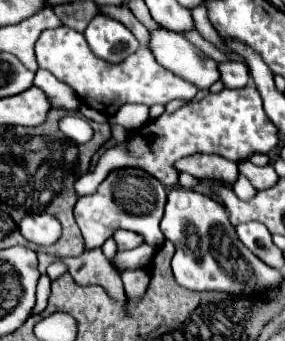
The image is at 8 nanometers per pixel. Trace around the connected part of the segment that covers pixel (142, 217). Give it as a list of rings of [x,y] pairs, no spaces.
[[[120,169],[108,175],[100,183],[96,193],[78,199],[74,207],[74,217],[84,235],[86,249],[100,247],[118,229],[140,233],[146,237],[146,243],[150,247],[158,249],[166,239],[158,227],[164,213],[164,205],[166,205],[166,189],[158,179],[154,179],[142,169]]]

